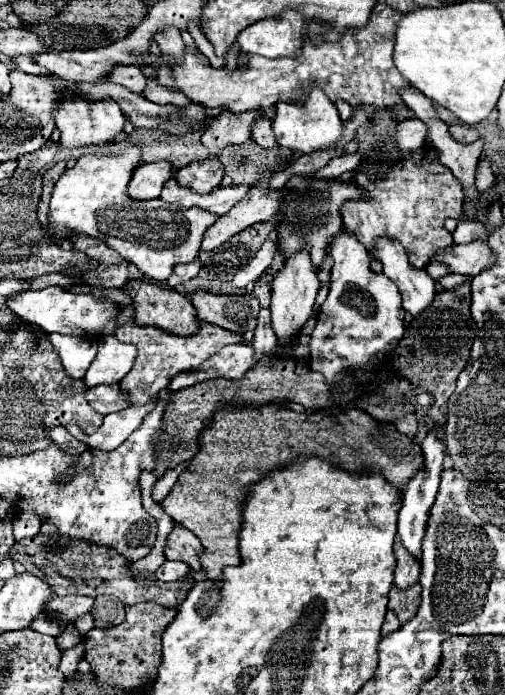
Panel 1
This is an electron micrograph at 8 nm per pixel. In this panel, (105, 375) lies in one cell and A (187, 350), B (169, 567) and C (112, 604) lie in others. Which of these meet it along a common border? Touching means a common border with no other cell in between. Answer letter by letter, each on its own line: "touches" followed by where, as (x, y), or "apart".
A: touches (135, 356)
B: apart
C: apart

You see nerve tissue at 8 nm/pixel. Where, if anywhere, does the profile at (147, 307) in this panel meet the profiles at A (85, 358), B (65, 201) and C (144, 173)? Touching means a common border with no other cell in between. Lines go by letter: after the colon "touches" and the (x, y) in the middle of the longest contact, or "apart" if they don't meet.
A: apart
B: touches (152, 279)
C: apart

